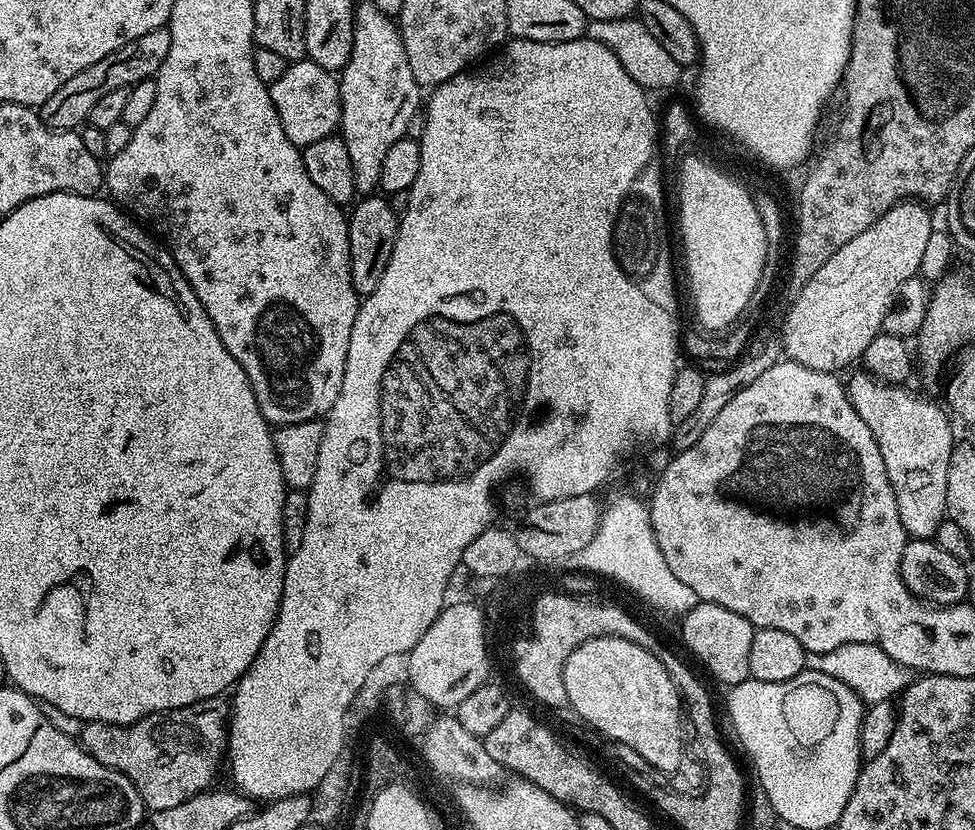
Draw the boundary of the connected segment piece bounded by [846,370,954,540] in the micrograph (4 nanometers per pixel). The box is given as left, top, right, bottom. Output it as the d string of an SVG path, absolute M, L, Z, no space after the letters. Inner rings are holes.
M857 370L852 377L847 377L846 387L854 410L858 410L858 418L870 426L874 442L878 442L894 498L898 502L898 518L902 526L909 537L917 540L935 537L938 526L948 514L946 470L950 470L954 443L953 421L949 413L943 407L940 409L934 401L911 392L911 387L886 384L863 370Z

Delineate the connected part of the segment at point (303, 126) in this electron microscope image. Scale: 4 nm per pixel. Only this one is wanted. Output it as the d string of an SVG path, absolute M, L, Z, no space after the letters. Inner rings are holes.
M307 58L289 63L288 69L271 84L274 110L282 122L282 130L290 142L298 146L318 142L318 138L333 135L340 126L340 82L333 73L327 72Z

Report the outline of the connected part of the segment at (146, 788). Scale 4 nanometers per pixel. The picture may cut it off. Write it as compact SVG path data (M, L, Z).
M219 699L185 708L155 712L133 724L107 724L90 720L79 734L84 749L102 766L118 770L138 790L149 813L182 806L190 797L213 787L212 779L226 756L226 708Z

